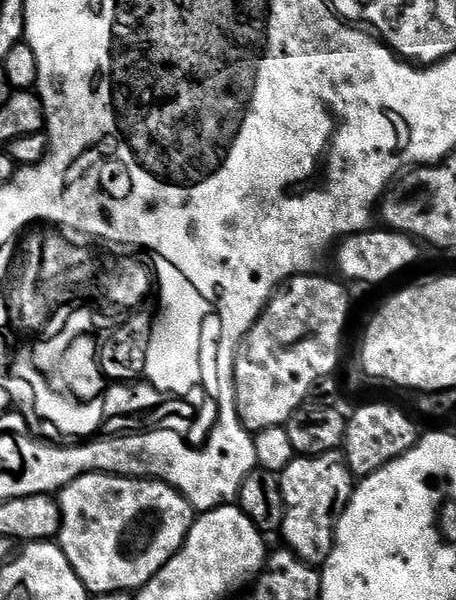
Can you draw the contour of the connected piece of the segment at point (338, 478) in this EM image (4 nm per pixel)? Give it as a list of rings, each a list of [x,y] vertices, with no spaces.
[[[339,453],[297,456],[281,472],[280,487],[286,504],[283,545],[293,550],[303,562],[323,567],[336,539],[336,522],[348,507],[354,489],[354,475]]]

